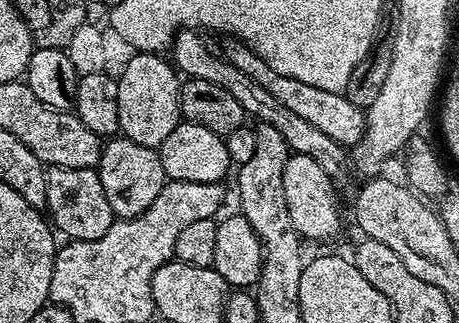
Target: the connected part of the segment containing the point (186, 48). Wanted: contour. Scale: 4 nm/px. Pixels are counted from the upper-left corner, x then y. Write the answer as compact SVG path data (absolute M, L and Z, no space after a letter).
M180 28L172 40L171 54L173 53L174 57L172 60L174 66L184 76L221 85L222 88L232 93L233 97L241 101L241 107L246 116L251 118L252 115L259 123L273 125L273 129L277 129L277 133L281 133L281 137L285 137L288 152L313 157L313 161L317 161L317 165L321 165L321 169L325 169L327 175L338 176L338 171L343 166L348 166L349 151L346 146L339 144L328 134L321 133L312 122L305 121L299 114L293 113L293 109L286 108L267 89L262 89L257 81L253 81L251 77L242 73L241 69L229 65L220 54L216 52L214 54L198 35L200 34L192 28Z

